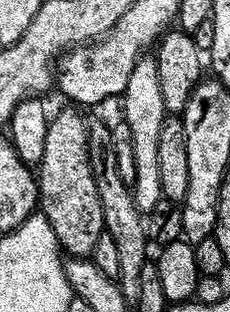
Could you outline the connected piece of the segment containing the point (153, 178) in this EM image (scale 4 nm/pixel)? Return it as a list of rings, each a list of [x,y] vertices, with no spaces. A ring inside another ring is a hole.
[[[141,56],[134,64],[134,72],[130,72],[130,81],[122,95],[124,114],[122,121],[130,124],[130,140],[134,140],[134,168],[136,179],[132,185],[132,199],[141,212],[154,208],[164,198],[160,161],[158,161],[158,140],[162,137],[162,124],[166,111],[162,104],[162,87],[158,81],[158,68],[155,57]]]

